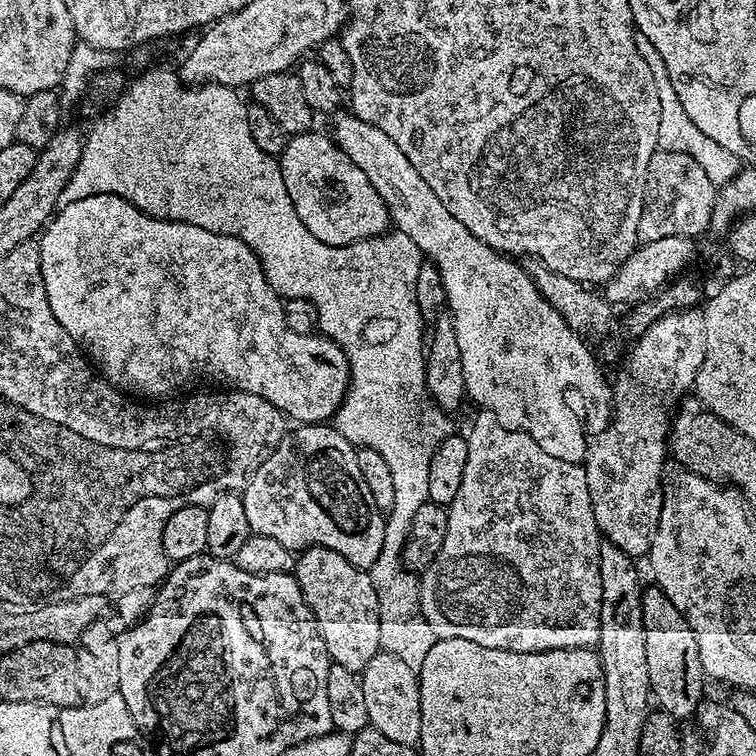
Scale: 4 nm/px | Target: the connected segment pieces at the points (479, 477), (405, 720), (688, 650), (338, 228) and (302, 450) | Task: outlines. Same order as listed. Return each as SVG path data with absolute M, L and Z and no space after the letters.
M480 410L475 413L477 416L472 420L472 429L466 432L468 441L468 453L466 454L466 470L462 470L462 486L458 486L458 494L454 498L452 504L447 505L448 509L448 525L446 526L446 534L442 546L438 550L438 554L423 569L420 581L420 605L422 606L422 614L426 618L426 622L430 622L430 626L434 630L436 637L442 640L450 638L466 638L466 642L478 642L478 646L490 646L498 650L514 650L515 652L545 652L546 650L562 650L563 648L586 648L589 646L599 645L600 642L600 603L602 602L602 578L598 578L598 550L602 543L602 537L598 526L594 522L594 506L590 502L590 490L586 486L586 470L583 464L575 464L574 462L562 462L562 458L553 458L551 454L546 454L546 450L542 450L542 446L538 446L538 442L534 442L534 438L530 438L524 432L515 432L506 426L502 426L502 422L498 422L498 418L494 418L494 414Z
M381 650L365 666L362 675L362 691L366 697L366 714L371 727L377 728L393 742L419 745L422 734L422 698L417 669L394 658L394 654Z
M655 586L644 588L642 594L642 618L646 634L646 670L650 670L650 686L652 696L661 709L670 713L677 722L685 722L700 711L704 696L706 677L702 658L698 654L698 642L694 638L694 630L686 622L686 618L666 598L662 589Z
M317 130L300 132L289 139L284 152L278 157L282 182L286 182L286 194L302 218L302 226L330 246L346 246L371 236L383 236L389 231L388 211L378 198L378 190L370 186L370 178L346 158L331 135L324 136Z
M328 422L323 424L300 424L293 428L296 429L293 432L291 429L291 431L284 435L278 442L274 454L270 454L270 458L266 458L266 462L262 462L262 466L258 466L258 470L250 477L247 484L244 485L242 495L244 497L244 505L246 506L246 522L250 522L255 535L275 538L277 542L282 542L282 546L286 546L287 548L293 550L329 548L338 554L342 554L342 558L346 558L354 566L365 570L371 569L374 558L378 558L378 553L382 550L386 516L374 502L374 494L370 494L370 486L366 486L366 478L362 474L362 470L358 470L356 448L346 438L342 438L342 434L338 434L336 427Z

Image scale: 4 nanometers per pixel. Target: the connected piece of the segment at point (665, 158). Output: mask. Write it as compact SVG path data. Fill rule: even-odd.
M656 151L646 170L646 186L642 202L642 218L638 218L637 241L658 242L658 238L691 236L700 238L712 226L712 211L718 188L710 182L706 170L690 158L690 154Z

